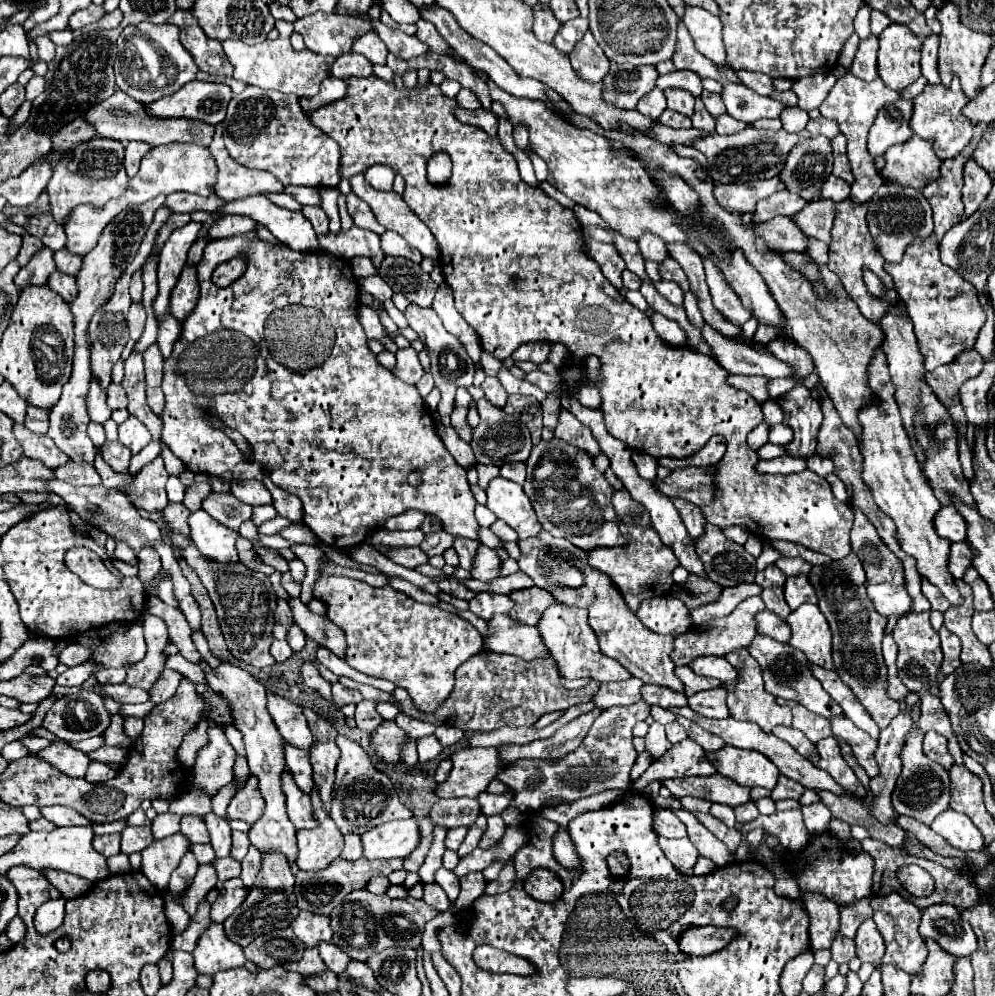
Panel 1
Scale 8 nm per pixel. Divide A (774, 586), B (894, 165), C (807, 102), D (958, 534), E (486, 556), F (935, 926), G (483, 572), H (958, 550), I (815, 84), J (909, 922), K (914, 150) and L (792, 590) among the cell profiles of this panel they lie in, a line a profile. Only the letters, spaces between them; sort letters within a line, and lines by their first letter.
A
B K
C I
D
E G
F
H
J
L

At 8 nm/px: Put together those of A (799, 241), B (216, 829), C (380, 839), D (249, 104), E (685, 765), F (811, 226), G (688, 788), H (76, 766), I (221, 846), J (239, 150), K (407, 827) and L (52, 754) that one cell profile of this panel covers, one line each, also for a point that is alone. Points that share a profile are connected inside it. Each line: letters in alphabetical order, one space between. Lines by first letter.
A
B I
C K
D J
E
F
G
H L

